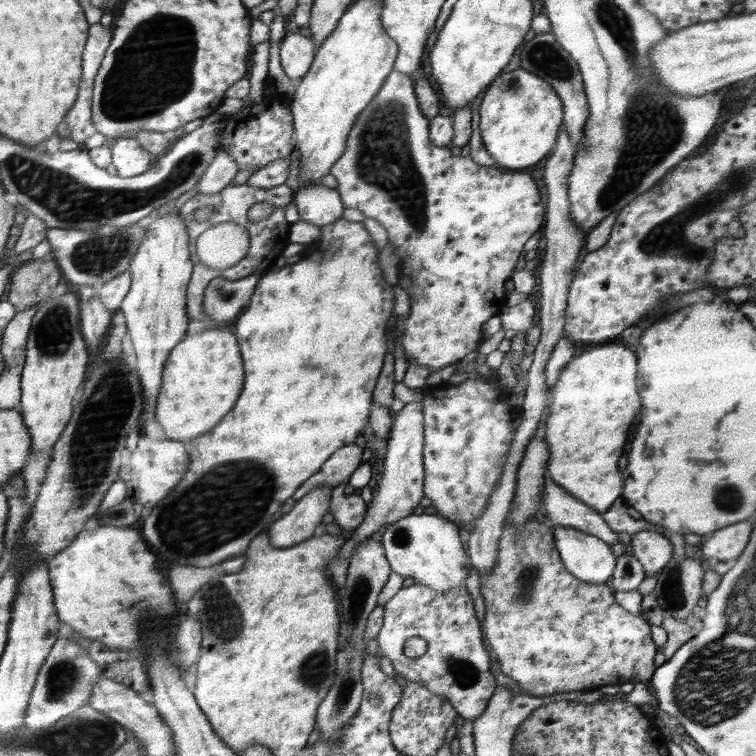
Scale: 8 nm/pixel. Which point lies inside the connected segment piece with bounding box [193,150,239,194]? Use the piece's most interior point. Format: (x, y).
(222, 169)

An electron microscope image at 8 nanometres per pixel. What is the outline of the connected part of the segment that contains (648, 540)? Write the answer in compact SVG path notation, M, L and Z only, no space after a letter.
M660 529L640 531L631 535L633 556L642 564L646 578L656 576L673 555L673 546Z

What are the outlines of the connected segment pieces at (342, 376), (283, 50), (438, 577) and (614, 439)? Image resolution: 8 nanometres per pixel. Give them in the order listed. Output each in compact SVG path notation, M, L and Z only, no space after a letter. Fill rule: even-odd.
M340 218L330 225L321 227L318 248L308 260L286 266L282 270L272 269L261 276L246 312L242 312L242 317L238 318L234 326L238 342L242 342L242 362L244 362L244 374L246 374L242 394L232 410L218 422L218 426L210 430L210 434L201 434L200 437L187 440L190 466L186 469L185 476L166 497L152 507L150 515L144 520L142 534L149 543L150 550L158 554L158 559L170 560L172 565L178 564L178 566L208 567L244 554L250 542L260 536L262 531L268 529L274 514L282 508L282 504L300 492L302 482L308 480L312 474L316 474L318 469L329 460L328 456L333 456L338 449L354 443L354 440L358 438L358 434L368 422L372 392L374 392L382 370L382 363L384 363L386 353L384 328L386 328L388 316L392 316L390 312L392 312L392 298L394 298L390 286L382 280L382 272L376 262L378 262L378 248L372 244L372 238L368 230L364 228L364 224Z
M304 31L287 33L280 44L279 61L285 76L292 79L302 79L309 72L317 48L314 41Z
M431 510L422 514L409 514L400 518L400 521L387 525L382 534L382 546L385 547L389 565L393 566L396 574L412 577L414 582L424 583L438 593L446 593L460 583L465 583L472 569L469 555L458 538L456 524Z
M622 344L597 345L580 356L575 356L566 368L562 369L561 380L550 392L549 416L545 421L546 444L550 446L550 462L548 474L560 486L566 486L574 498L581 500L604 514L612 508L622 490L622 476L618 472L618 460L624 452L626 432L634 422L634 414L638 414L640 398L636 390L636 356L634 349L628 350Z

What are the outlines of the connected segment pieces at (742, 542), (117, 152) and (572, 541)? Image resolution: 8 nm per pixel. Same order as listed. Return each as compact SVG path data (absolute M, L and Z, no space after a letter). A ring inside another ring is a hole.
M738 522L734 526L726 526L726 530L718 530L712 538L702 546L702 556L707 560L734 560L742 554L748 544L752 530L752 522Z
M135 137L115 139L110 150L111 163L116 167L118 174L124 178L145 173L157 160L157 157L142 147Z
M562 524L554 525L554 538L561 562L576 578L588 584L600 584L612 576L617 564L609 543Z

